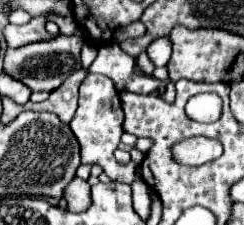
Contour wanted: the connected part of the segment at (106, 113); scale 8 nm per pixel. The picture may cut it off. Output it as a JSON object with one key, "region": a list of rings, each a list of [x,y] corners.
{"region":[[[89,74],[79,88],[79,108],[69,124],[81,146],[81,164],[99,164],[111,180],[131,184],[137,178],[137,164],[129,162],[127,166],[121,166],[115,162],[113,156],[113,152],[119,146],[119,138],[123,134],[121,124],[123,124],[123,110],[113,82],[107,76]]]}

